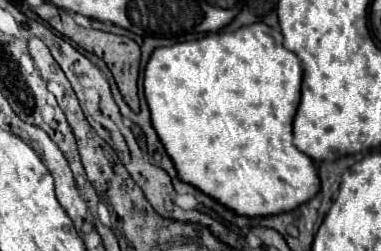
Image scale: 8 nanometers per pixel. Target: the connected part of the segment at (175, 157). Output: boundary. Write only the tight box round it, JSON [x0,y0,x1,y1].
[143,22,319,218]

